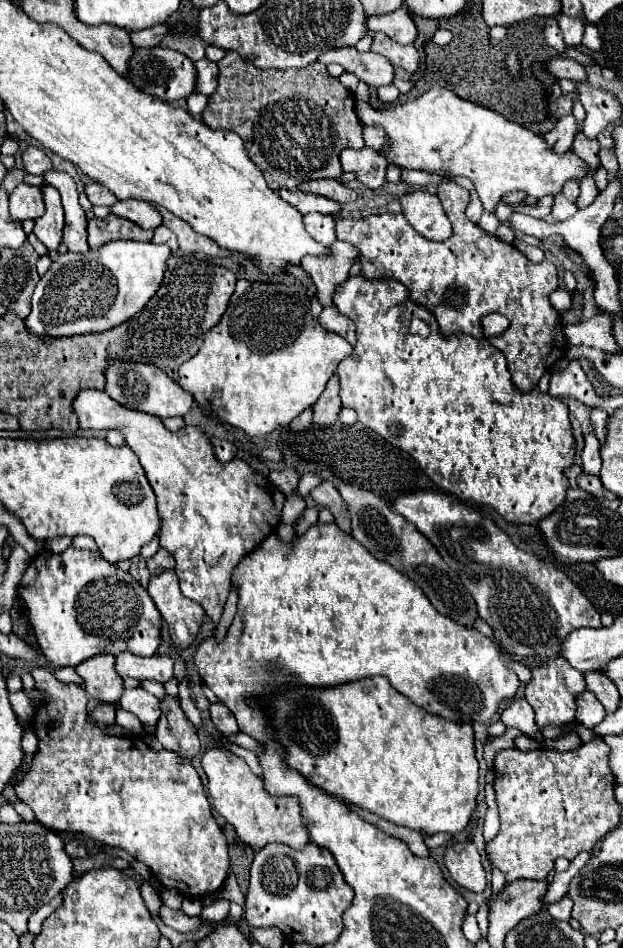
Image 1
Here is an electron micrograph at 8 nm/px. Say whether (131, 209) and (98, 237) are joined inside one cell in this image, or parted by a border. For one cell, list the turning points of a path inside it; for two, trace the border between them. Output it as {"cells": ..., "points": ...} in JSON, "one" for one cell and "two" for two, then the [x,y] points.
{"cells":"two","points":[[111,214],[116,215],[117,217],[122,217],[123,219],[128,219],[129,221],[136,223],[139,227],[142,227],[143,229],[154,230]]}

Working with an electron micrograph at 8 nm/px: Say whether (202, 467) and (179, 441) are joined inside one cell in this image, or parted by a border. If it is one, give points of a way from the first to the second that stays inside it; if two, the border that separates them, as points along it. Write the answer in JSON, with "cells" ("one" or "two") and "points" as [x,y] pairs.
{"cells":"one","points":[[182,453]]}

